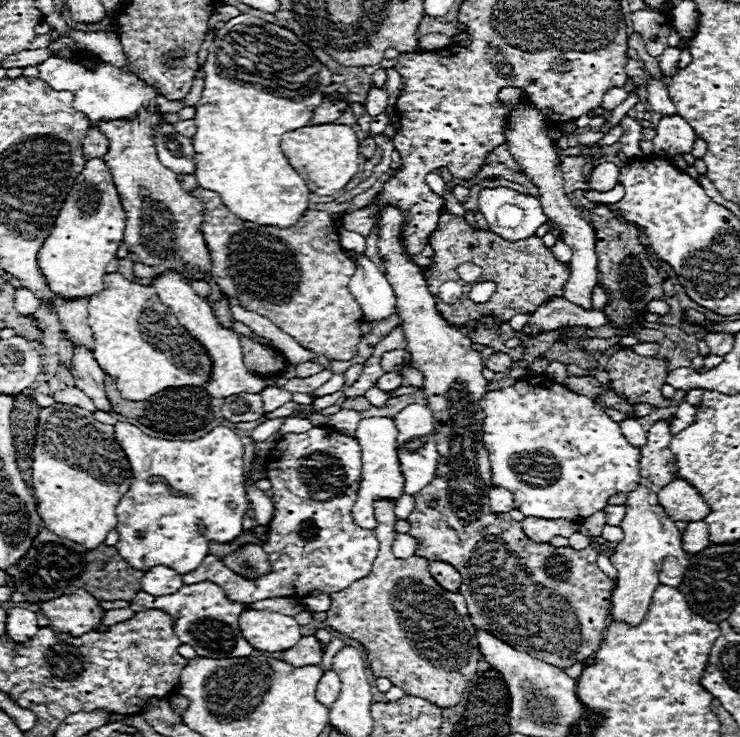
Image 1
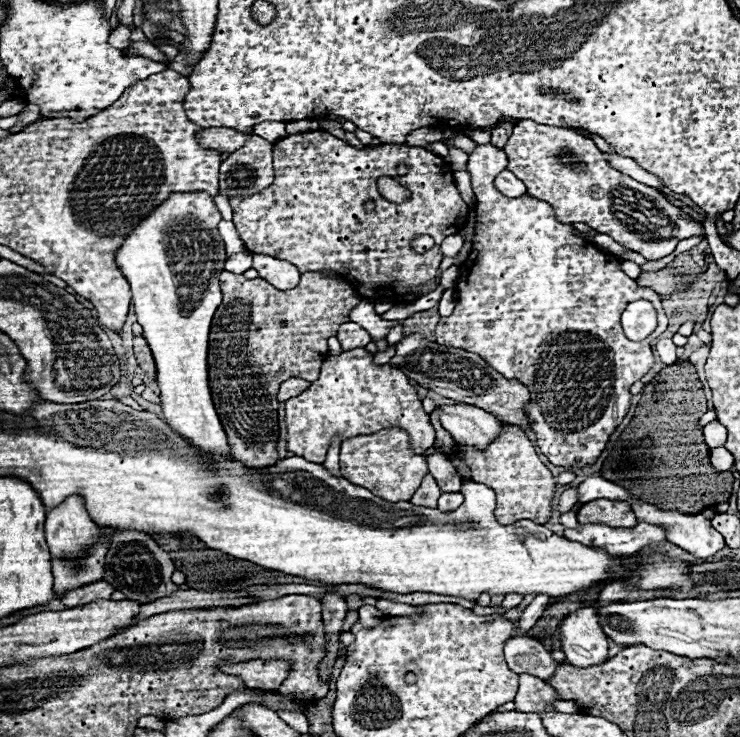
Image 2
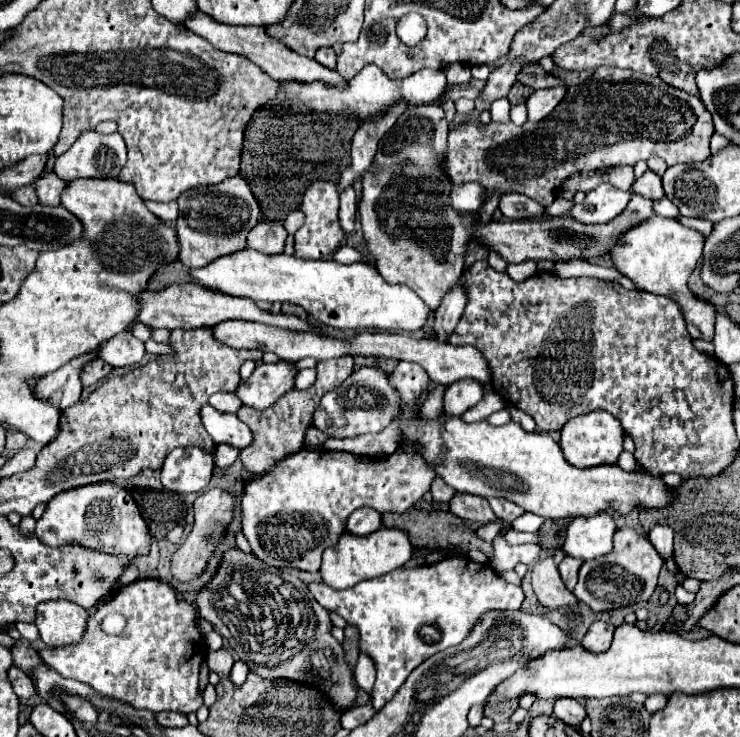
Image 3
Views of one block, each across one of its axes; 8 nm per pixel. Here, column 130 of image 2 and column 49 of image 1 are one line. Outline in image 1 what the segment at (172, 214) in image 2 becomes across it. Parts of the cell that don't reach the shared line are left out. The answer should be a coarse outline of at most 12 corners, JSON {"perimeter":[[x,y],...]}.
{"perimeter":[[92,158],[36,256],[56,300],[104,288],[126,212]]}

